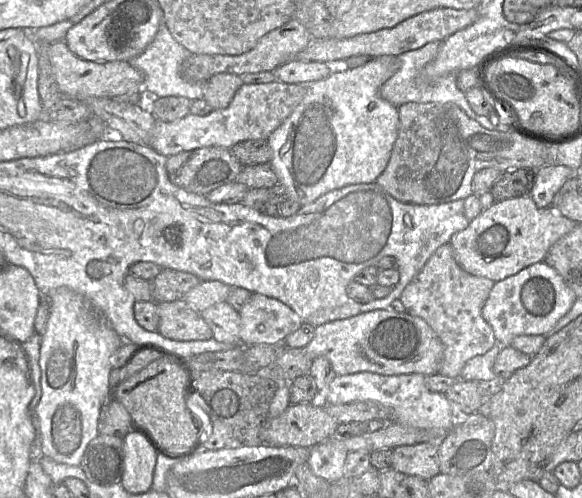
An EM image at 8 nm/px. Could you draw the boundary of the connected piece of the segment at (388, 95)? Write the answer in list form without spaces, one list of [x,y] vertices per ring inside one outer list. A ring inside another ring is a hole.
[[[430,42],[419,49],[408,51],[397,56],[400,62],[400,68],[382,85],[380,95],[384,100],[396,107],[410,102],[453,103],[462,109],[469,118],[478,122],[476,120],[476,116],[470,111],[472,108],[469,106],[465,93],[459,90],[456,85],[457,73],[451,73],[433,83],[425,83],[425,81],[421,79],[421,71],[430,61],[435,58],[441,43],[442,42]]]

